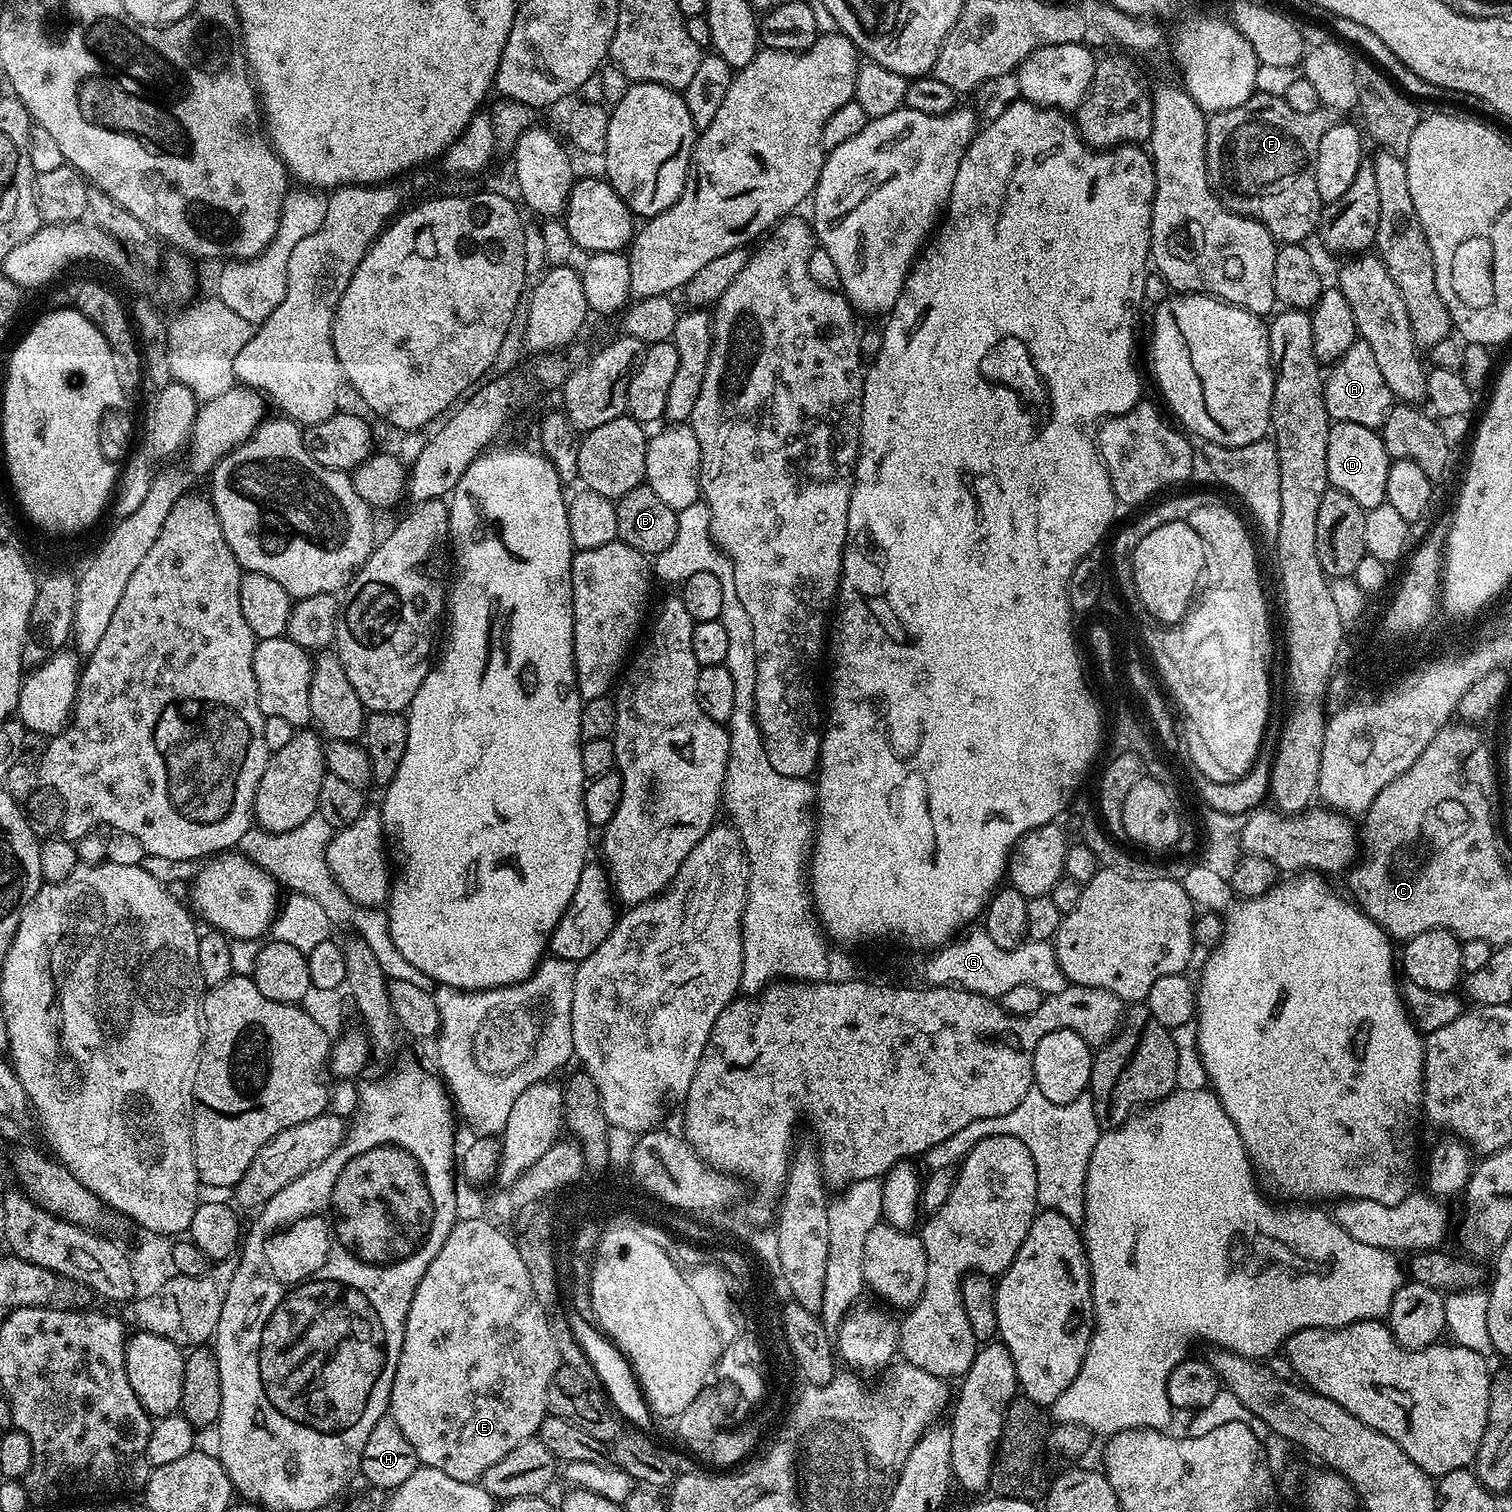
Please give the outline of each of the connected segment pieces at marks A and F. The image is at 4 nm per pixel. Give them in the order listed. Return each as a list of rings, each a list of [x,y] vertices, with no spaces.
[[[1358,338],[1329,368],[1332,369],[1329,372],[1327,369],[1322,376],[1329,421],[1358,422],[1358,426],[1379,429],[1392,409],[1394,397],[1390,386],[1386,386],[1386,378],[1378,371],[1378,362],[1370,346]]]
[[[1263,90],[1242,102],[1242,106],[1234,106],[1234,110],[1211,113],[1206,130],[1208,175],[1224,207],[1239,216],[1262,222],[1280,244],[1304,244],[1307,236],[1311,232],[1313,235],[1320,226],[1322,201],[1318,182],[1312,177],[1318,158],[1318,142],[1322,142],[1322,134],[1326,134],[1337,120],[1337,113],[1323,106],[1310,114],[1298,114],[1298,110],[1290,110],[1283,95],[1271,96]]]

